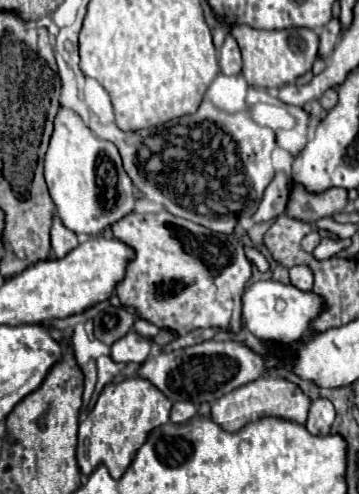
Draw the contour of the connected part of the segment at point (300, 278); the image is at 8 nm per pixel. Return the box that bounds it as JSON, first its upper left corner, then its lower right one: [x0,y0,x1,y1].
[290,265,314,289]

